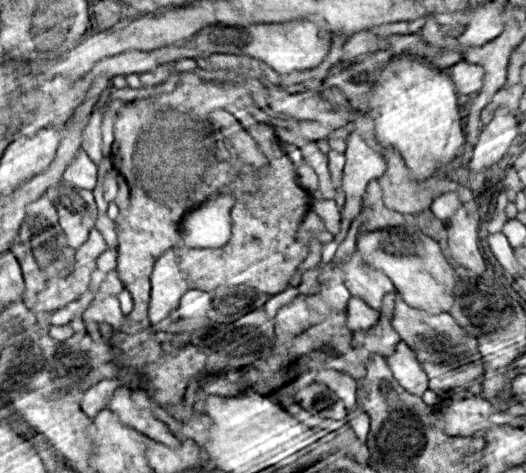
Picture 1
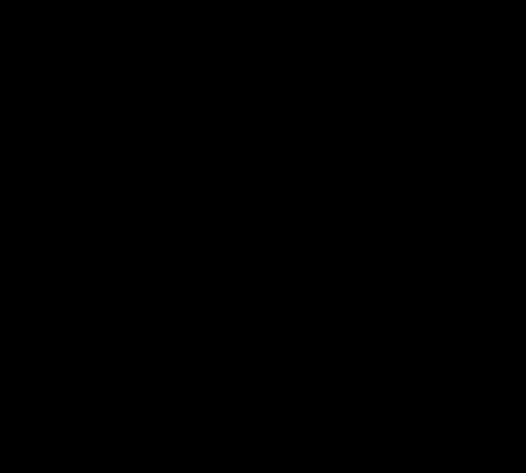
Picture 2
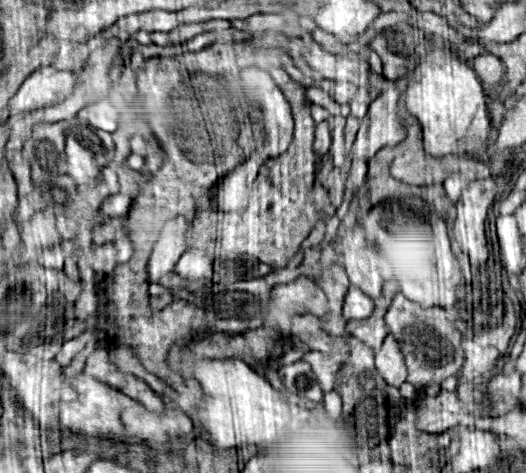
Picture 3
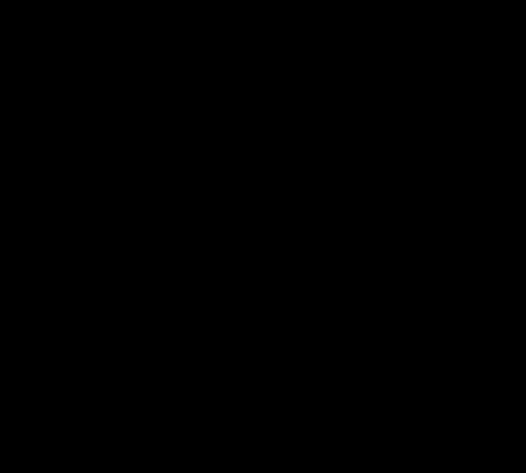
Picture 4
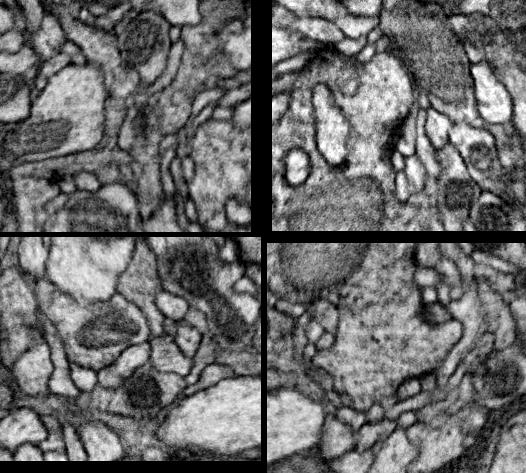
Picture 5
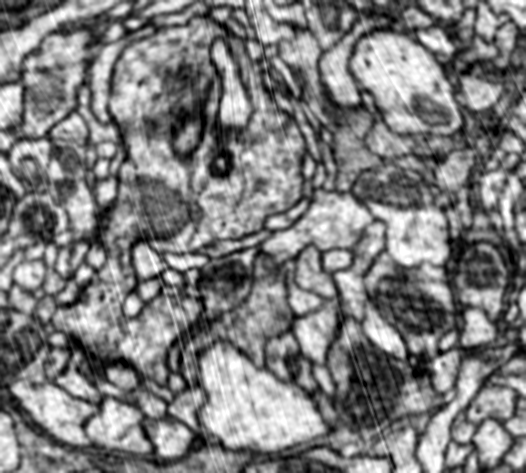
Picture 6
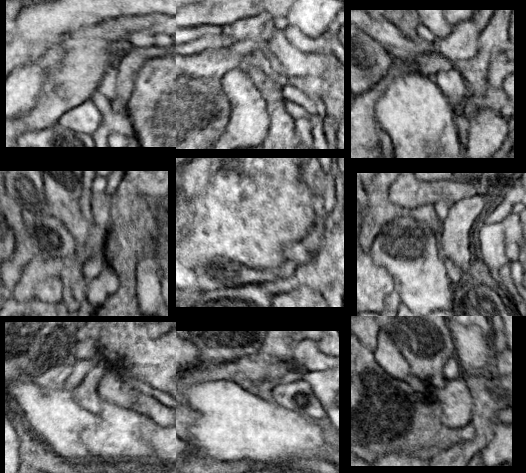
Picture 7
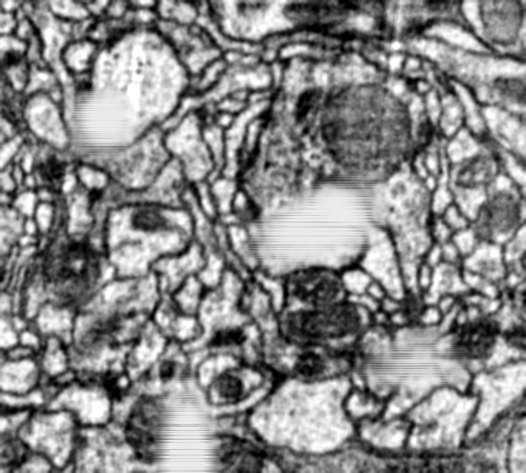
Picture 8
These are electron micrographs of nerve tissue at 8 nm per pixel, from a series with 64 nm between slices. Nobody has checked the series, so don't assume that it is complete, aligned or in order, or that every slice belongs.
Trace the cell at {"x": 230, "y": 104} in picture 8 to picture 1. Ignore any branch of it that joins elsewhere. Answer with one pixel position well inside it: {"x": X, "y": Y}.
{"x": 305, "y": 129}

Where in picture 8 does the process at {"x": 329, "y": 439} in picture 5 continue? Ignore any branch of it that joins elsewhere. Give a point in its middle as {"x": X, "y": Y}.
{"x": 357, "y": 406}

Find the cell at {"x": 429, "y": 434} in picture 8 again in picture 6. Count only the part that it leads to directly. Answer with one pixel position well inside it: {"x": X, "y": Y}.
{"x": 119, "y": 428}

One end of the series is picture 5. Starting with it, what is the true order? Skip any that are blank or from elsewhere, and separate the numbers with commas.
5, 6, 7, 3, 1, 8

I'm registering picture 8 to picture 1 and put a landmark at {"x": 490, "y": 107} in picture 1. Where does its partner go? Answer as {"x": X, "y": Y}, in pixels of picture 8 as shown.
{"x": 55, "y": 84}

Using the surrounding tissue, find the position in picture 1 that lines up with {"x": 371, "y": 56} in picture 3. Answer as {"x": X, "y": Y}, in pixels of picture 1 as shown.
{"x": 333, "y": 91}

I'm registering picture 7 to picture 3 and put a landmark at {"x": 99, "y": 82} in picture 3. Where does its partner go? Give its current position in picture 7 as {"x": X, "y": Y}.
{"x": 80, "y": 83}

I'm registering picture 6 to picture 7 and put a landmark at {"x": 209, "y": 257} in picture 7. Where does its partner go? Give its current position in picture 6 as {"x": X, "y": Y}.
{"x": 202, "y": 240}

